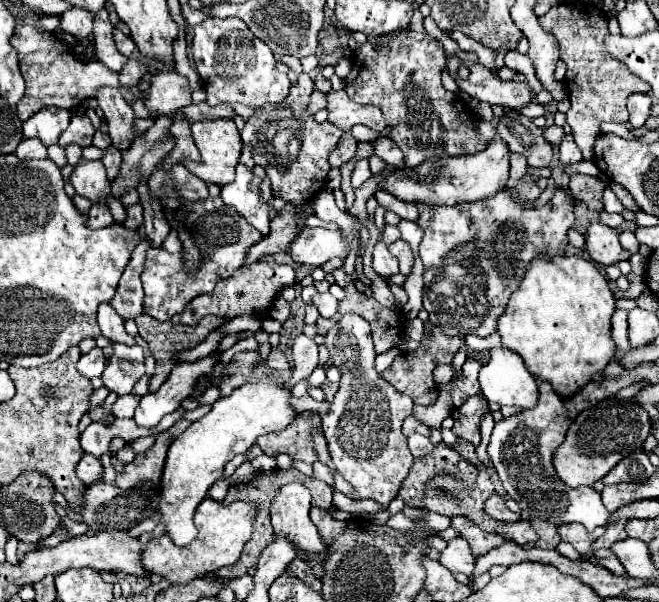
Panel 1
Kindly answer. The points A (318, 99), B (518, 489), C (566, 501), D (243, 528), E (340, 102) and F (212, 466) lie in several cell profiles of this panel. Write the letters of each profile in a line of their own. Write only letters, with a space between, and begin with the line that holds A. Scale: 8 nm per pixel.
A
B C
D
E
F

